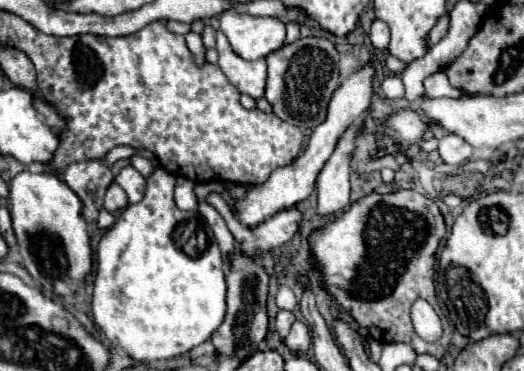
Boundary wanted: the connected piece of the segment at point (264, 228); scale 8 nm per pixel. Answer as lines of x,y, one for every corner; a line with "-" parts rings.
210,194
208,204
212,204
222,214
230,232
236,238
238,248
244,254
254,256
254,258
260,258
260,254
288,242
298,232
300,222
304,218
304,214
298,208
280,210
278,214
270,216
266,222
262,222
254,230
250,230
238,222
238,218
234,216
234,212
230,210
230,206
226,204
226,200
220,194

